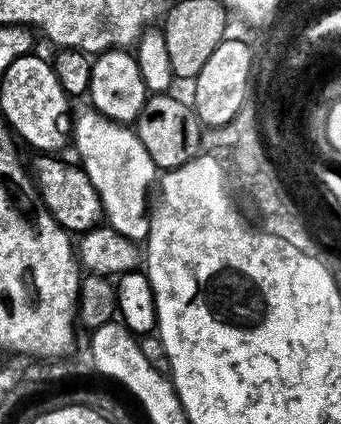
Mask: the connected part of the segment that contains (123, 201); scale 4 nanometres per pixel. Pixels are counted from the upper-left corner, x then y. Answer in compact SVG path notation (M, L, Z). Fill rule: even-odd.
M94 108L87 109L70 122L70 134L76 137L76 150L80 153L79 165L97 189L107 225L127 238L147 239L150 221L148 193L151 190L153 193L158 168L150 160L150 152L137 142L127 125L112 121Z

